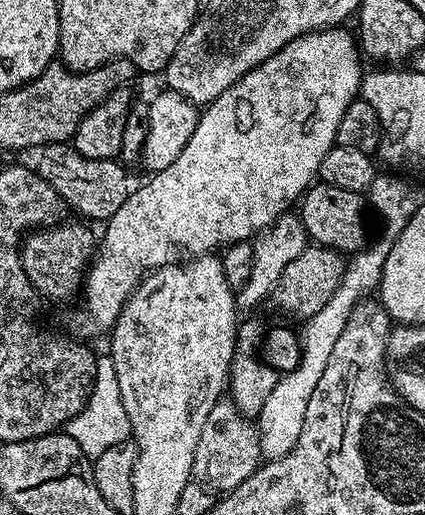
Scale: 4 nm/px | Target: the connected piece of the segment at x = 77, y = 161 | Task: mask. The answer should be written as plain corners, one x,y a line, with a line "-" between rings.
68,143
43,146
40,155
40,177
46,179
46,183
50,183
54,191
58,191
69,210
77,209
81,218
93,217
94,220
100,221
99,223
107,222
108,218
114,215
114,211
118,211
118,207
122,207
122,203
126,203
126,199
132,194
133,182
128,182
128,173
119,160
86,159

